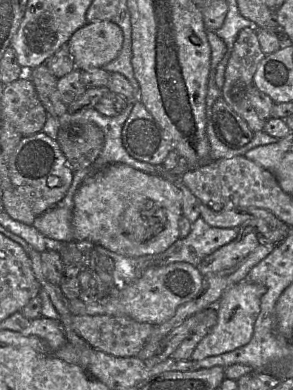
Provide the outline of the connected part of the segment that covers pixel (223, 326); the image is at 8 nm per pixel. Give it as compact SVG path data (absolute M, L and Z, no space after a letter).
M243 280L227 289L216 305L217 321L209 333L199 342L191 359L200 361L240 348L251 340L255 322L260 313L260 300L266 292L263 285Z

